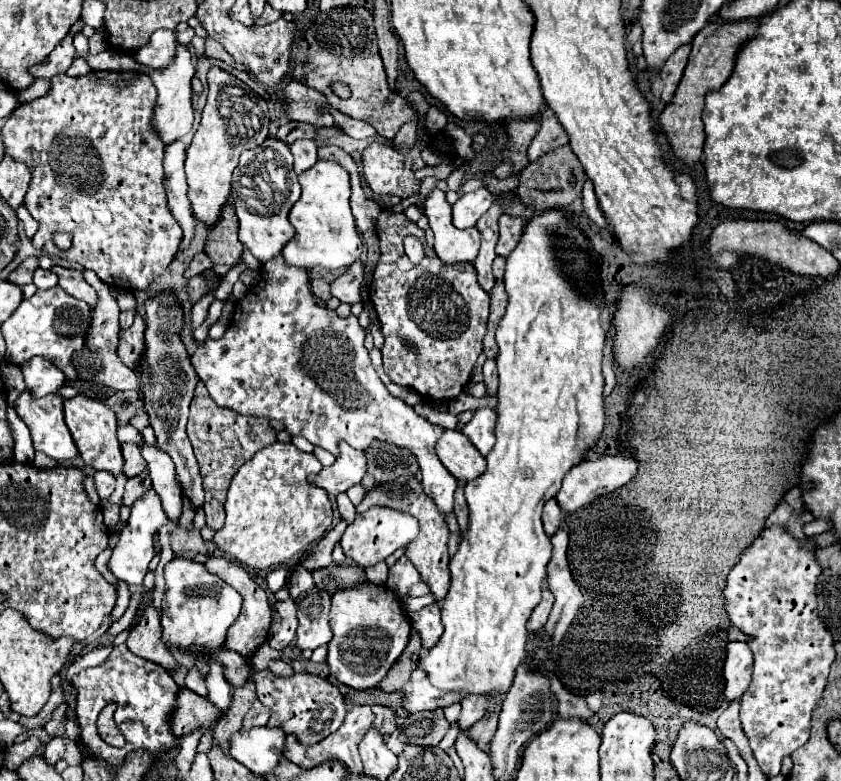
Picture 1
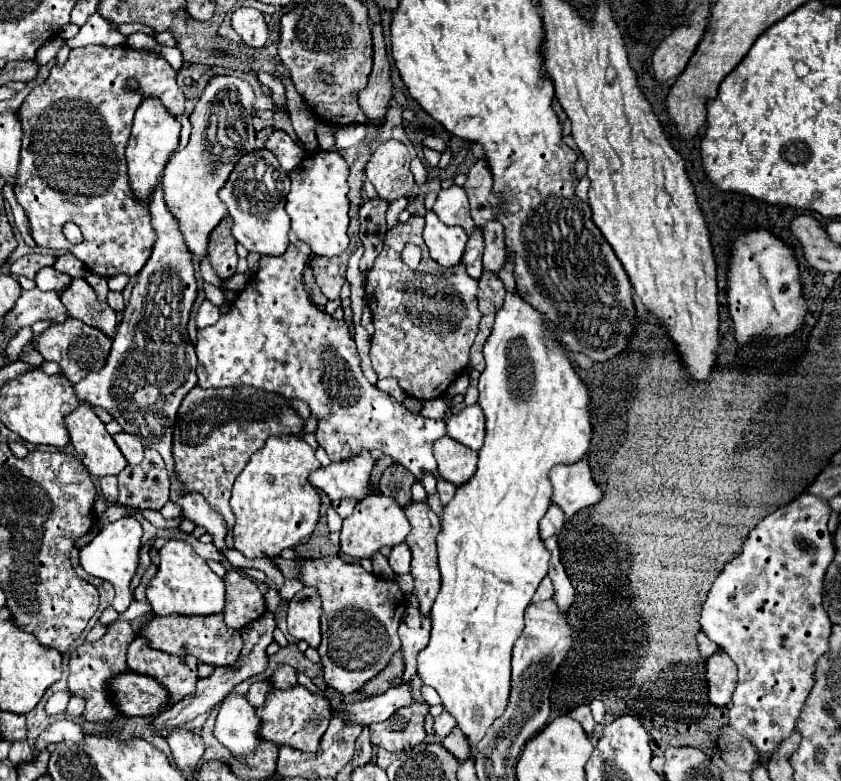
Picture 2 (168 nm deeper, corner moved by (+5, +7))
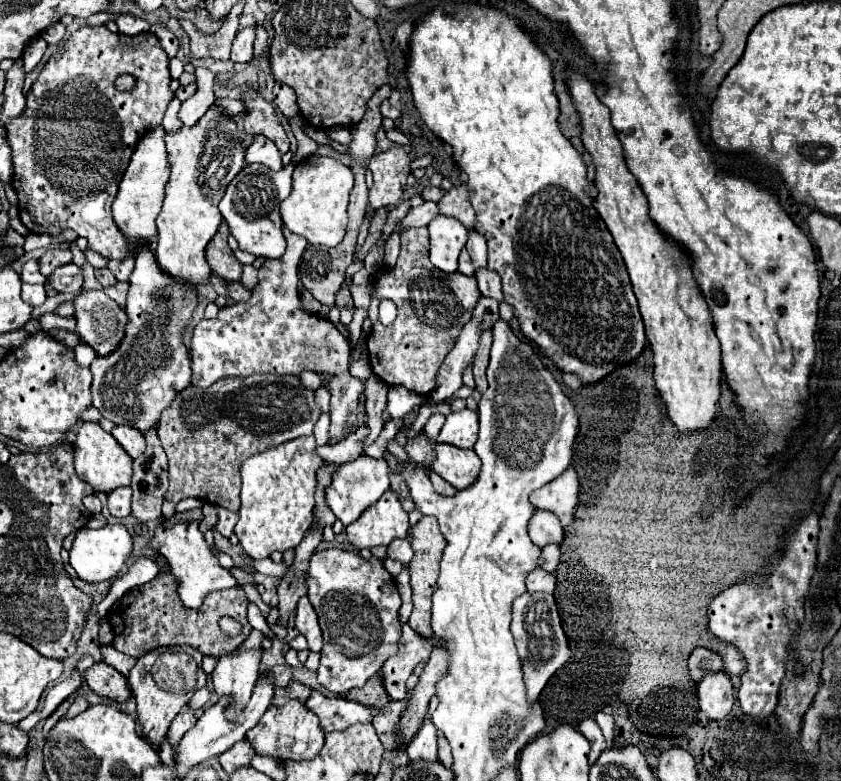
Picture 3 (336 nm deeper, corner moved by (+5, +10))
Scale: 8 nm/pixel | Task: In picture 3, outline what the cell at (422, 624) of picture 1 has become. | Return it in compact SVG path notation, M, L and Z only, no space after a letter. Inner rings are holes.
M403 625L403 635L401 635L401 641L399 641L399 651L395 657L389 657L383 667L381 667L381 681L383 681L383 687L387 691L387 697L391 701L403 701L407 697L407 687L405 687L405 681L407 677L413 673L415 665L425 661L431 653L431 641L429 639L423 639L423 637L417 637L417 633L413 633L413 629L409 625Z

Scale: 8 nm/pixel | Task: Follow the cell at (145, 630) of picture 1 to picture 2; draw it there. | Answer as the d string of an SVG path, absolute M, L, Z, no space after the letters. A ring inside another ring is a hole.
M135 636L135 640L129 644L127 664L137 674L147 674L161 680L161 684L165 684L165 688L173 692L173 704L189 696L189 692L193 692L195 682L199 678L197 658L171 656L161 650L155 650L149 646L149 642L143 636Z

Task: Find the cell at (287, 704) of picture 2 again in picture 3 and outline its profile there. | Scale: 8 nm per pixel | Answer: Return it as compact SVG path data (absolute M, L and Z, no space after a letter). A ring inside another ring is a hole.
M287 701L283 707L269 707L261 721L247 733L249 743L257 755L269 755L279 761L311 761L323 749L323 733L317 717L305 709L301 701Z

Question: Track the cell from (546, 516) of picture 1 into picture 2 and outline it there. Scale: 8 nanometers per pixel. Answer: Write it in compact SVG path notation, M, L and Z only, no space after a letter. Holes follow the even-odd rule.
M551 504L549 510L547 510L547 514L545 514L545 516L541 518L541 522L539 522L541 538L545 540L545 538L549 538L549 536L559 534L561 528L563 528L563 524L565 524L565 516L563 516L561 508L557 508L557 504Z

